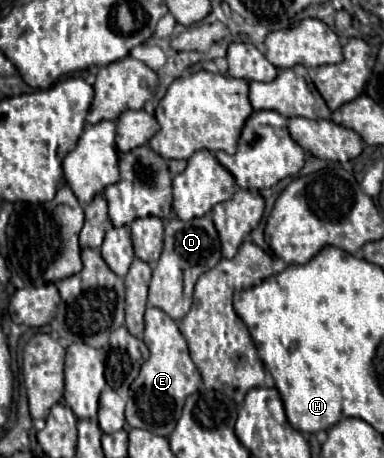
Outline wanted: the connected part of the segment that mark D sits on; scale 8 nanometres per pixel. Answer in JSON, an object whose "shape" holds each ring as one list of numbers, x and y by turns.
{"shape":[[209,216,193,218,189,222,165,222,165,244,153,278,149,282,149,304,167,312,173,320,181,320,193,300,193,286,197,278,211,270,221,260,221,242,215,224]]}

